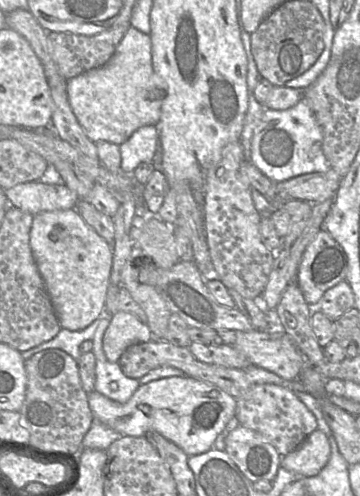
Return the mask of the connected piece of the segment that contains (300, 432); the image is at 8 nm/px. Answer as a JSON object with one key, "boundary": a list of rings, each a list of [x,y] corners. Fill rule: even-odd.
{"boundary":[[[253,384],[237,398],[236,419],[239,424],[269,441],[282,457],[294,451],[317,429],[315,416],[299,395],[289,388],[274,384]]]}

